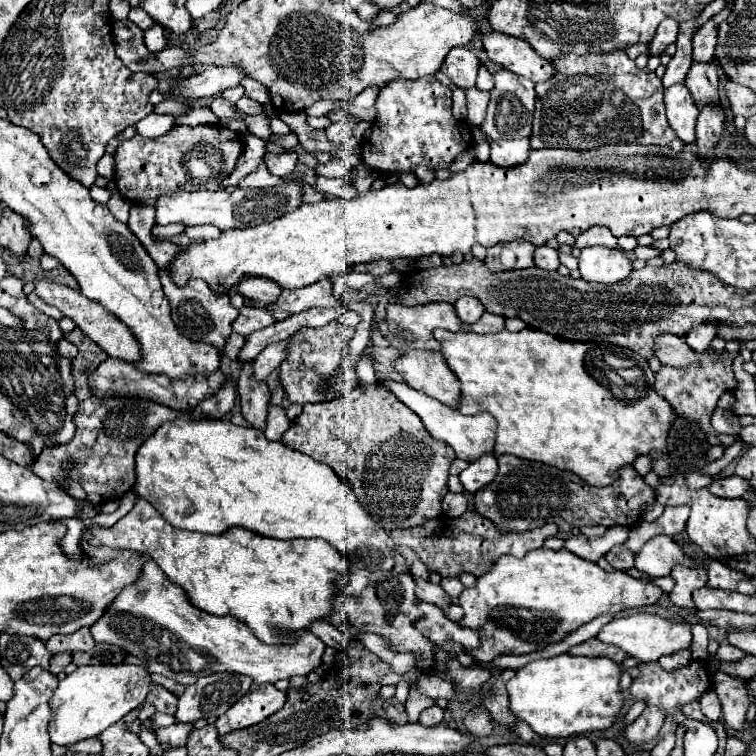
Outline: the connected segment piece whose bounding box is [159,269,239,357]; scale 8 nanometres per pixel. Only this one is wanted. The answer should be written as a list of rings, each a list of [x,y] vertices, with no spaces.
[[[161,269],[159,275],[161,275],[165,295],[171,303],[171,317],[173,317],[175,325],[179,327],[179,331],[191,341],[213,345],[219,351],[219,355],[223,357],[225,341],[233,333],[231,325],[239,315],[239,311],[235,307],[231,307],[229,297],[215,297],[215,293],[211,293],[209,285],[199,279],[191,279],[183,289],[179,289],[177,285],[171,285],[171,277],[167,277],[165,269]]]

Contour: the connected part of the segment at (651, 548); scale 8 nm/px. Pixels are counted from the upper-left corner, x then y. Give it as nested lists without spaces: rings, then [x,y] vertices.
[[[657,535],[649,539],[635,557],[635,567],[643,573],[649,573],[651,577],[669,575],[677,563],[693,565],[687,561],[685,553],[677,547],[677,543],[667,535]]]

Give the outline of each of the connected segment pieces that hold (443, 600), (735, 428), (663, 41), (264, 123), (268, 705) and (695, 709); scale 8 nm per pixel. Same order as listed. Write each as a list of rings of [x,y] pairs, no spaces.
[[[415,577],[415,581],[417,581],[417,599],[419,599],[419,601],[437,605],[437,607],[441,607],[441,609],[449,607],[451,598],[445,593],[440,584],[423,581],[421,577]]]
[[[719,407],[711,417],[711,425],[716,432],[721,434],[738,435],[741,430],[738,416]]]
[[[671,17],[665,19],[665,21],[659,25],[653,41],[647,45],[647,55],[649,55],[649,57],[651,57],[651,55],[661,55],[667,45],[671,45],[671,43],[677,41],[677,33],[679,33],[679,23],[677,23],[675,19],[671,19]]]
[[[243,115],[243,121],[247,123],[247,127],[253,135],[257,135],[263,141],[269,141],[271,127],[269,127],[269,119],[265,115]]]
[[[253,685],[247,695],[233,703],[217,721],[215,727],[219,735],[227,735],[237,729],[247,729],[265,721],[269,715],[285,705],[287,695],[273,685]]]
[[[693,701],[693,703],[689,703],[689,705],[683,705],[683,707],[681,707],[681,713],[683,713],[685,717],[689,717],[689,719],[705,721],[705,717],[703,717],[703,713],[701,713],[701,707],[699,707],[699,701]]]

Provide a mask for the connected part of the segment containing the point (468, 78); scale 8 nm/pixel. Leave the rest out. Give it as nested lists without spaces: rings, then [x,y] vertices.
[[[455,47],[447,53],[441,65],[441,73],[445,73],[459,89],[467,89],[467,87],[475,87],[477,67],[479,67],[479,59],[475,57],[473,51],[465,47]]]

